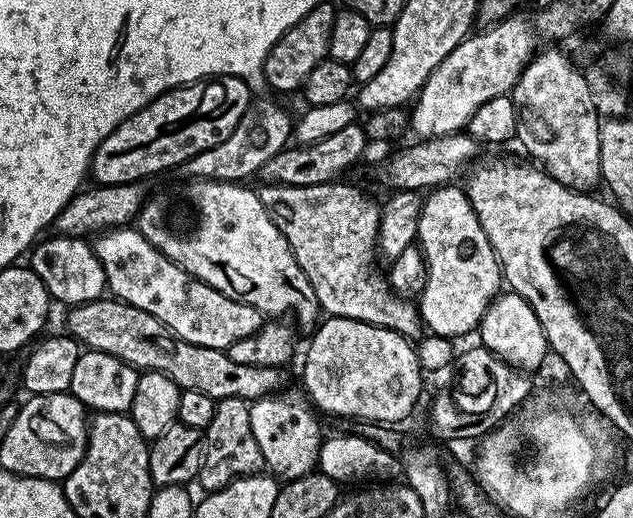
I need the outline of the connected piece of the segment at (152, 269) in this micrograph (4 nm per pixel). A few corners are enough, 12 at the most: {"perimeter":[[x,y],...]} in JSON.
{"perimeter":[[134,226],[96,234],[107,291],[226,351],[265,322]]}

